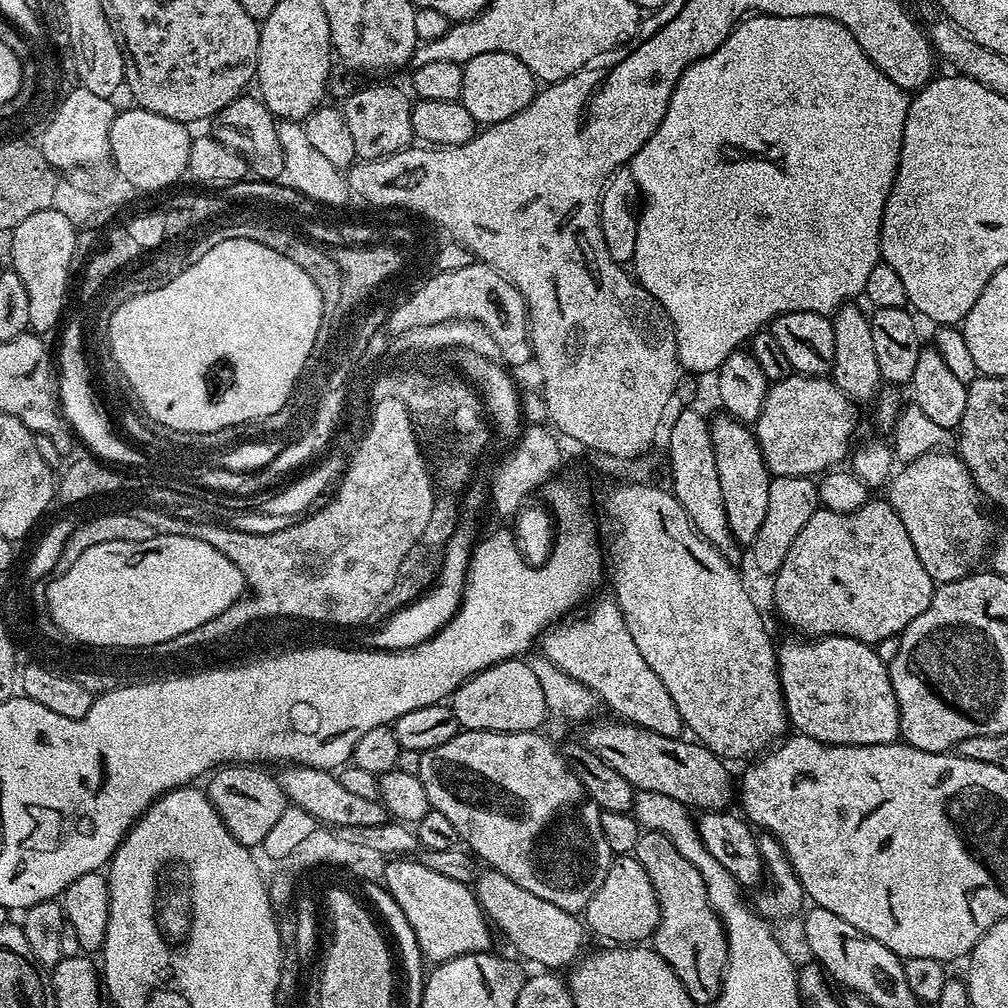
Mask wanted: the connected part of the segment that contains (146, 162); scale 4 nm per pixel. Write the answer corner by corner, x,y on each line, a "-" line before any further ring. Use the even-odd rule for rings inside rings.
129,106
128,109
117,111
110,126
110,138
108,150
110,160
116,163
115,171
119,176
128,176
132,184
144,184
144,188
152,188
156,191
156,184
164,184
168,189
175,185
175,180
182,177
188,170
188,155
192,145
192,136
185,125
174,122
170,118
162,118
162,114
154,114
145,108

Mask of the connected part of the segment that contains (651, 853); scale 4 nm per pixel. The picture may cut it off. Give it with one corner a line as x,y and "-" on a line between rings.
641,831
634,855
650,878
650,886
654,886
660,907
660,921
650,937
651,947
668,963
670,970
678,974
682,986
686,986
697,1006
712,1005
724,981
728,939
720,925
720,915
710,906
710,898
706,898
706,882
702,882
702,874
678,854
674,842
661,832

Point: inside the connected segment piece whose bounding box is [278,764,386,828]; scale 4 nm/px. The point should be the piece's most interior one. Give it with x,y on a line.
318,791

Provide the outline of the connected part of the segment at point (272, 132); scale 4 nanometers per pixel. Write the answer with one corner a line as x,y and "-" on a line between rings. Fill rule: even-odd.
255,95
240,96
210,121
210,134
222,146
234,150
248,163
251,175
261,181
279,181
284,175
282,146
278,142
277,117
-
253,96
253,97
252,97

